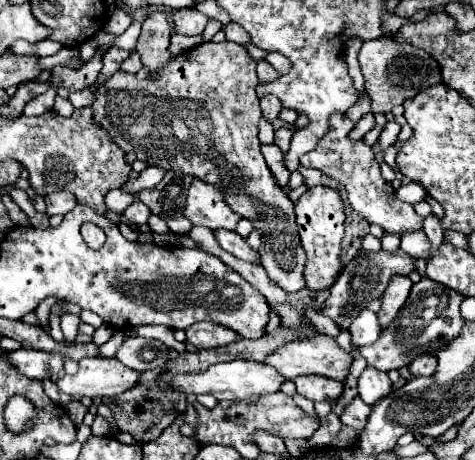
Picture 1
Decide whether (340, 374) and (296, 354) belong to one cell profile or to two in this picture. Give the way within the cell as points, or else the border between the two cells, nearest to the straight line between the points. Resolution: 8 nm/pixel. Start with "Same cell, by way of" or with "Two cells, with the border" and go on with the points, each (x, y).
Same cell, by way of (317, 363)

